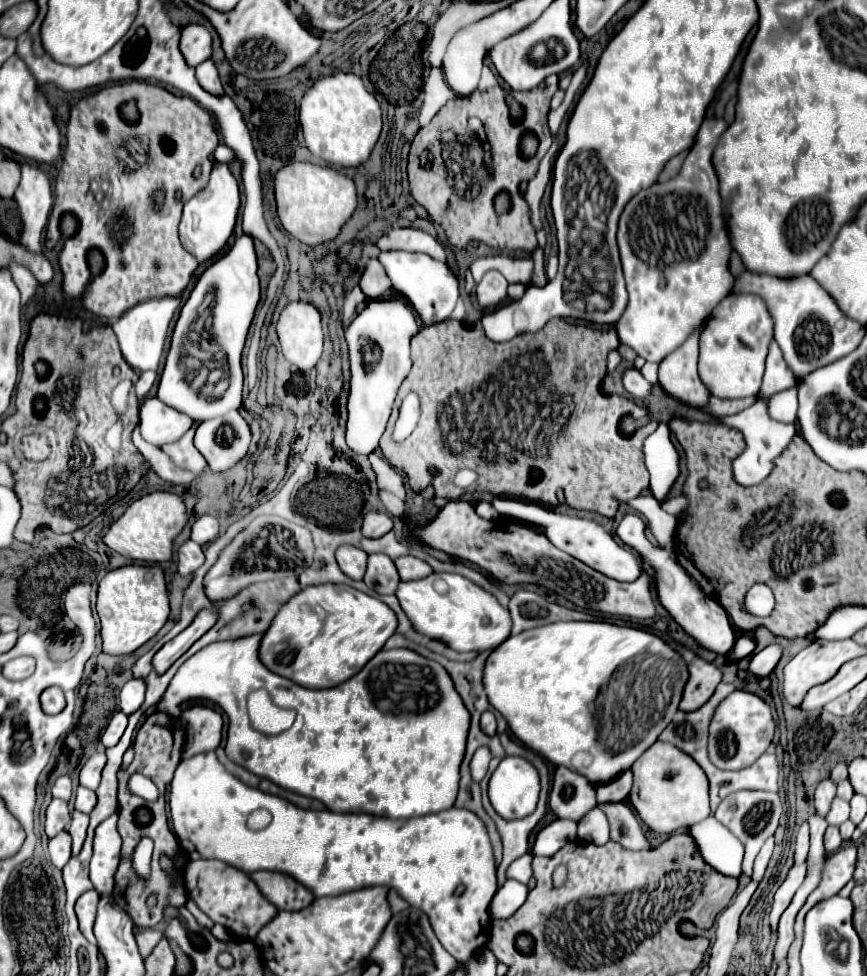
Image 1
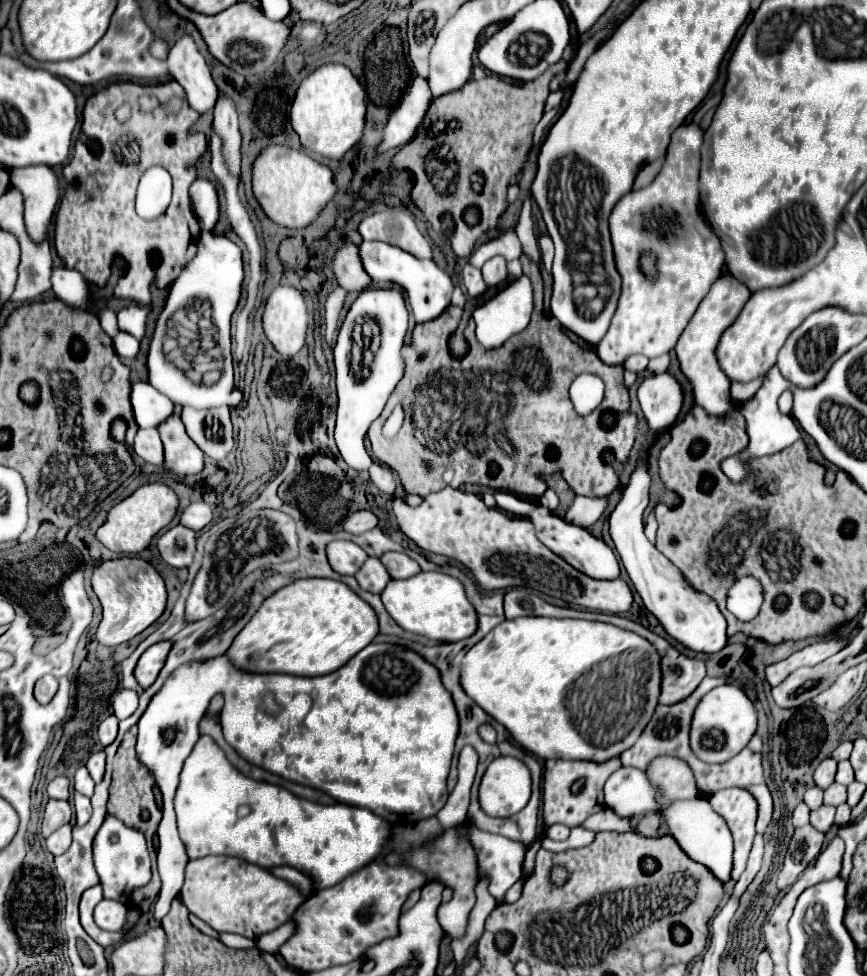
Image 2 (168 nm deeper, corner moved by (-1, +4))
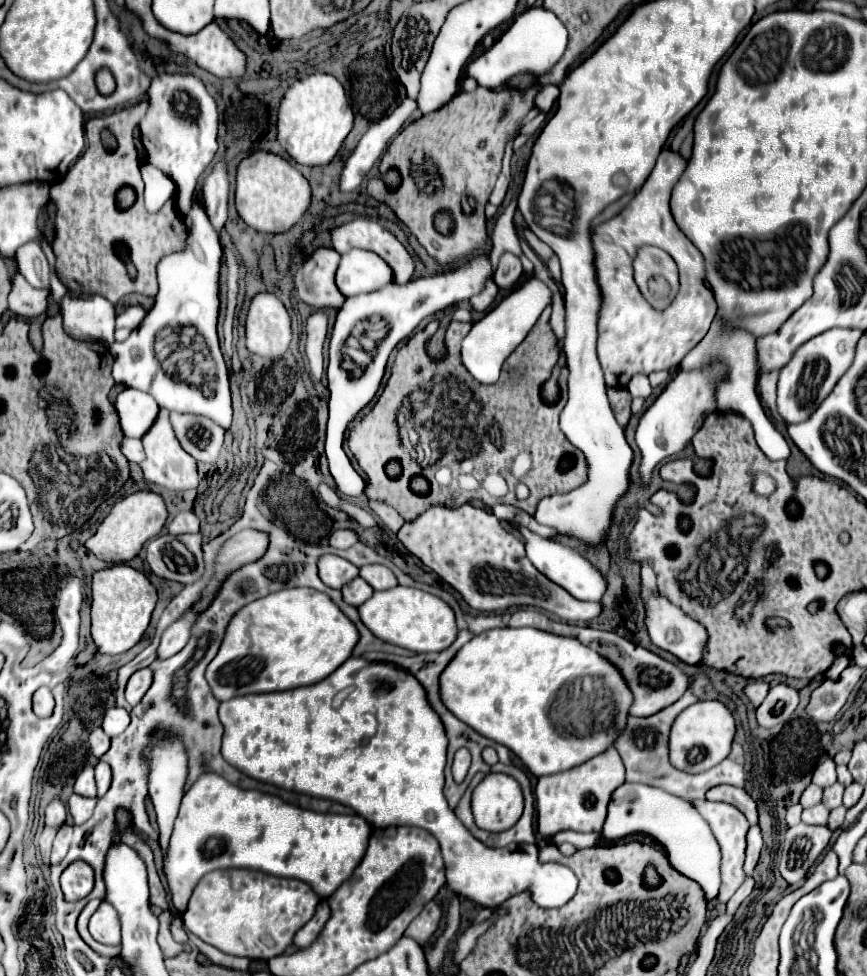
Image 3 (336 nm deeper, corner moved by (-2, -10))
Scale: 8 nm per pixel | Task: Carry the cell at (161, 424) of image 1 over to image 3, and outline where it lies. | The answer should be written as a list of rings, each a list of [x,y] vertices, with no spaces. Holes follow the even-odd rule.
[[[136,388],[120,392],[114,406],[120,416],[120,426],[130,438],[142,438],[152,428],[160,412],[154,398]]]

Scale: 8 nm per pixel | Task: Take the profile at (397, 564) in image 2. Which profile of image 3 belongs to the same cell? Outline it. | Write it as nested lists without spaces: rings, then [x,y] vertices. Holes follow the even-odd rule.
[[[384,564],[362,566],[362,568],[360,568],[360,576],[362,576],[374,590],[390,590],[390,588],[398,586],[396,574],[394,574],[388,566],[384,566]]]

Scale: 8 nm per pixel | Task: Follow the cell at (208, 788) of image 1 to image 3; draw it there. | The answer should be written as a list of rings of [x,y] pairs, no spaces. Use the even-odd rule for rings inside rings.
[[[204,772],[182,798],[164,862],[172,906],[184,912],[196,882],[218,868],[250,868],[278,878],[296,878],[306,882],[320,900],[326,900],[362,862],[370,832],[372,828],[362,816],[302,810],[278,796],[242,790],[220,774]]]

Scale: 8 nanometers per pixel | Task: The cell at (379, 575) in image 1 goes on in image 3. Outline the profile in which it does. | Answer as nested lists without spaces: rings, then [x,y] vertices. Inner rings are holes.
[[[356,578],[354,582],[348,582],[348,586],[342,588],[342,594],[344,594],[344,602],[352,606],[362,606],[368,598],[372,598],[374,590],[372,586],[368,586],[368,582],[362,582],[362,578]]]

